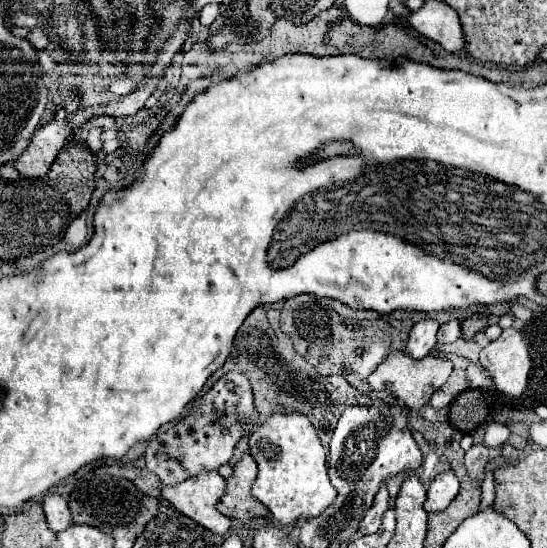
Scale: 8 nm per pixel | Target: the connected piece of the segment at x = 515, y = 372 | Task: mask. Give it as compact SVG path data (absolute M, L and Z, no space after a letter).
M507 328L481 350L481 366L489 372L497 390L509 396L521 396L531 372L529 346L521 330Z

